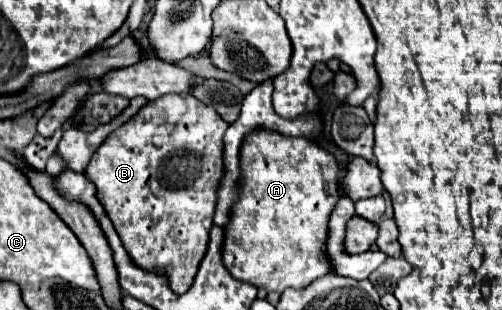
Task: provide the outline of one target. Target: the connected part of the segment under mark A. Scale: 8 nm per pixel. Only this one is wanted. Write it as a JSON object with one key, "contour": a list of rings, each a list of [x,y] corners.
{"contour":[[[256,128],[250,134],[246,134],[246,138],[242,140],[240,146],[240,190],[238,190],[238,200],[234,202],[232,210],[230,210],[230,218],[228,224],[224,226],[224,248],[222,248],[222,260],[224,266],[228,268],[228,272],[242,282],[248,282],[256,288],[264,288],[266,292],[284,292],[286,288],[306,288],[308,284],[312,284],[312,280],[318,280],[320,276],[326,276],[332,272],[332,264],[328,260],[328,252],[324,252],[324,242],[328,240],[328,222],[330,222],[330,214],[336,206],[336,202],[340,200],[340,190],[338,190],[338,172],[340,166],[336,162],[336,158],[326,152],[322,146],[318,146],[312,140],[304,140],[302,136],[282,136],[280,132],[272,132],[266,128]]]}

